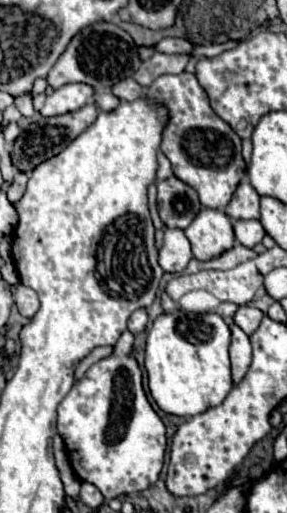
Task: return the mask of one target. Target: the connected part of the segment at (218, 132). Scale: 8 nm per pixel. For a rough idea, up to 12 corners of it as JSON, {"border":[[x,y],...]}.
{"border":[[194,73],[162,75],[162,151],[204,207],[246,177],[240,137]]}

